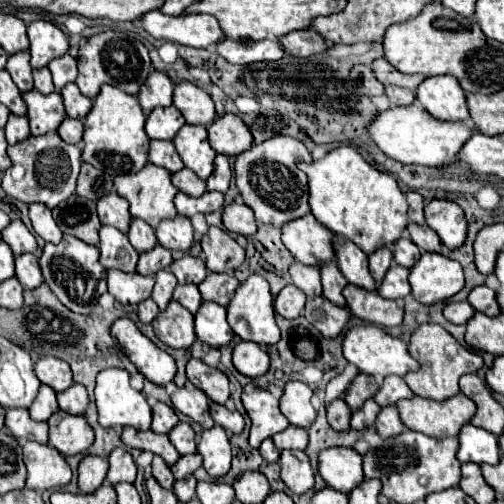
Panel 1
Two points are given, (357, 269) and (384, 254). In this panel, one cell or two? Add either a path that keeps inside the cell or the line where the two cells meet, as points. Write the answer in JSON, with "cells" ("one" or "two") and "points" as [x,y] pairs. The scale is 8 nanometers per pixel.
{"cells":"two","points":[[368,256],[369,269],[371,275],[373,276],[373,279],[375,279],[378,286]]}

